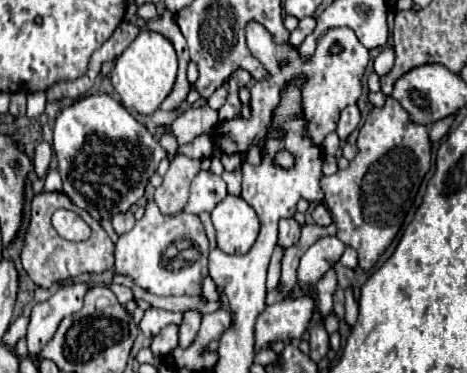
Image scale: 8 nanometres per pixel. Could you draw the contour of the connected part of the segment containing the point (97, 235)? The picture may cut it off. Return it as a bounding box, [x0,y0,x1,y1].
[21,192,115,288]

